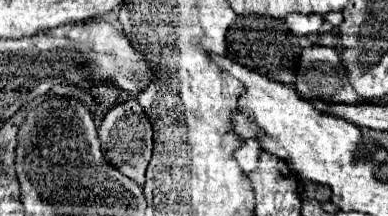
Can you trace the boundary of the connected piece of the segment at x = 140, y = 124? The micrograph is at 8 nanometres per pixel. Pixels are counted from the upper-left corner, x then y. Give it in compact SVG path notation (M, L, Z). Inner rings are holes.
M128 97L106 113L98 127L98 137L110 165L114 165L126 177L132 177L138 185L144 185L144 173L152 155L152 125L136 97Z

